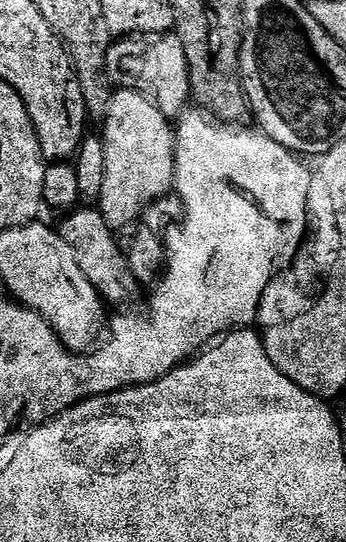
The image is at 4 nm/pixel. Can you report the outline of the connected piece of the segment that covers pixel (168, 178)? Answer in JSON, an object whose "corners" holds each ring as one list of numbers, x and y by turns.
{"corners":[[130,88,113,91,108,115,103,117,102,124,106,182,102,182,98,211,109,228,123,230,129,224,137,223,149,206,163,200,173,191,176,178,176,137,169,117,160,113,156,103]]}

